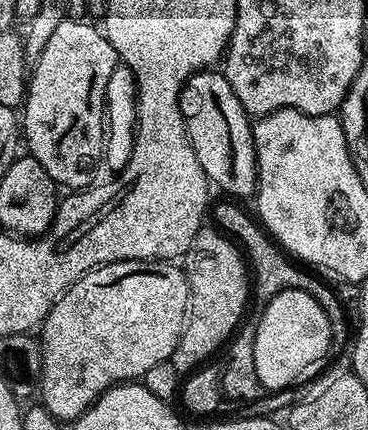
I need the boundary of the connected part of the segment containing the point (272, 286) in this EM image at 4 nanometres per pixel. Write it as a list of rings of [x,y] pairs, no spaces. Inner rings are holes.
[[[226,201],[228,202],[220,203],[215,210],[213,207],[212,218],[214,214],[215,220],[219,222],[215,223],[217,223],[227,235],[237,239],[244,247],[245,253],[248,255],[248,266],[252,271],[253,301],[256,300],[258,301],[258,304],[262,304],[269,299],[275,298],[276,295],[285,290],[307,290],[307,292],[322,305],[324,312],[332,316],[332,330],[336,335],[337,341],[339,338],[340,341],[347,341],[346,343],[349,343],[352,338],[352,322],[351,319],[350,322],[346,319],[346,310],[342,307],[341,300],[334,295],[333,288],[325,286],[325,284],[318,279],[321,277],[319,277],[317,273],[311,272],[309,269],[303,268],[301,265],[291,261],[291,259],[275,245],[270,235],[266,233],[265,229],[263,229],[253,217],[250,219],[240,207],[233,206],[233,201]]]

